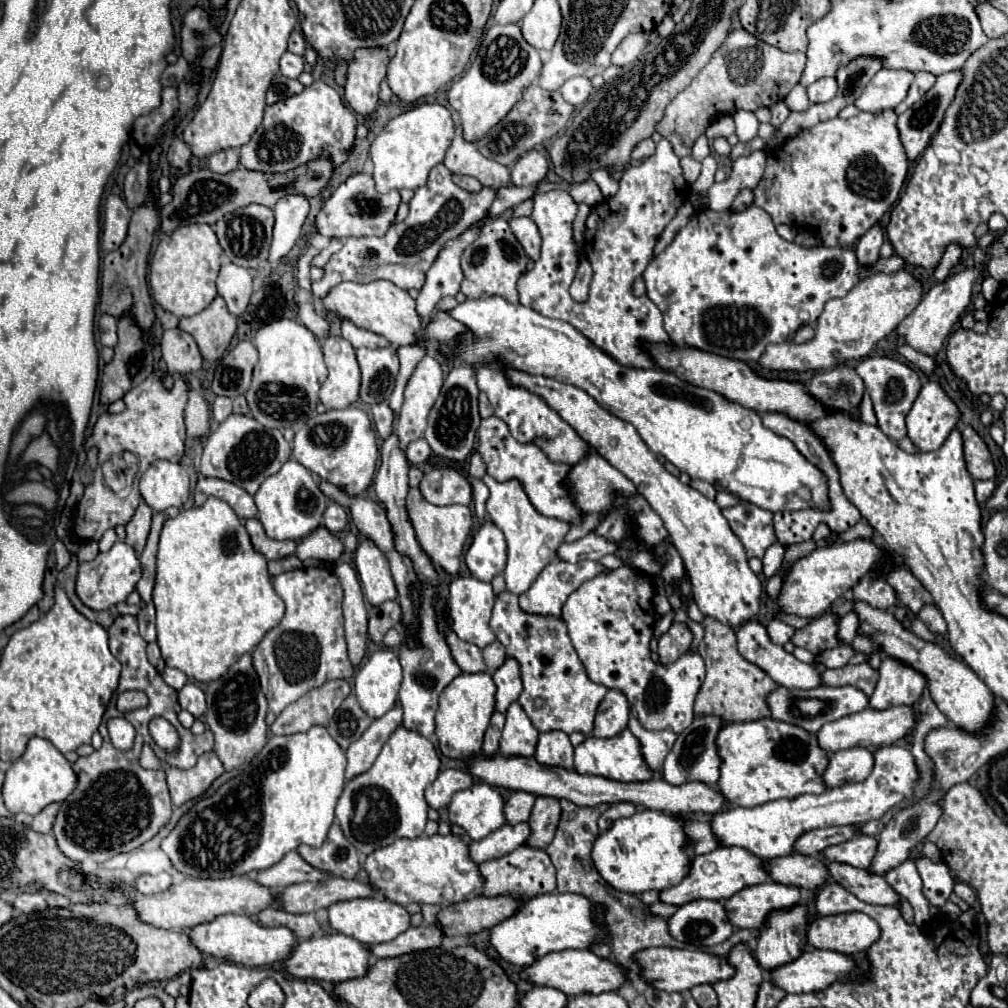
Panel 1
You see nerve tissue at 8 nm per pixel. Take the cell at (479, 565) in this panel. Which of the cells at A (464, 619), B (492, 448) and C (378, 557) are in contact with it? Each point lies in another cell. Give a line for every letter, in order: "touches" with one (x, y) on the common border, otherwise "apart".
A: touches (480, 579)
B: apart
C: apart

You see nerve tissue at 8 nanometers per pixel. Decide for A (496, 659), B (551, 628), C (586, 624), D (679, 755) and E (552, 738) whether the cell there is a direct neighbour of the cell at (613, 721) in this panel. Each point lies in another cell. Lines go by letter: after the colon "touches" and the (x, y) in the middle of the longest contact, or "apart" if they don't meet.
A: apart
B: touches (596, 711)
C: touches (627, 702)
D: apart
E: apart

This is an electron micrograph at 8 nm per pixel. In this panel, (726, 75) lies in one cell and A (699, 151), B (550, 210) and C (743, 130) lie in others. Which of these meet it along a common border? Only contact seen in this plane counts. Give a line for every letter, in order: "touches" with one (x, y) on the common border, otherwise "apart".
A: touches (694, 143)
B: touches (672, 147)
C: touches (743, 109)

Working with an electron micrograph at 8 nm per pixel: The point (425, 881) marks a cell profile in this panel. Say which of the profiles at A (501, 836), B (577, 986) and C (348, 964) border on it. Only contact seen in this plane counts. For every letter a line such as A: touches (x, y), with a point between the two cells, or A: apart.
A: touches (469, 855)
B: apart
C: apart

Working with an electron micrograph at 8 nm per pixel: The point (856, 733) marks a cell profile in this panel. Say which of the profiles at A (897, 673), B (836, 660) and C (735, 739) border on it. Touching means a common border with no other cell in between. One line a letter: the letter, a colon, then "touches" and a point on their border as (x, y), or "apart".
A: touches (890, 707)
B: apart
C: touches (820, 746)

